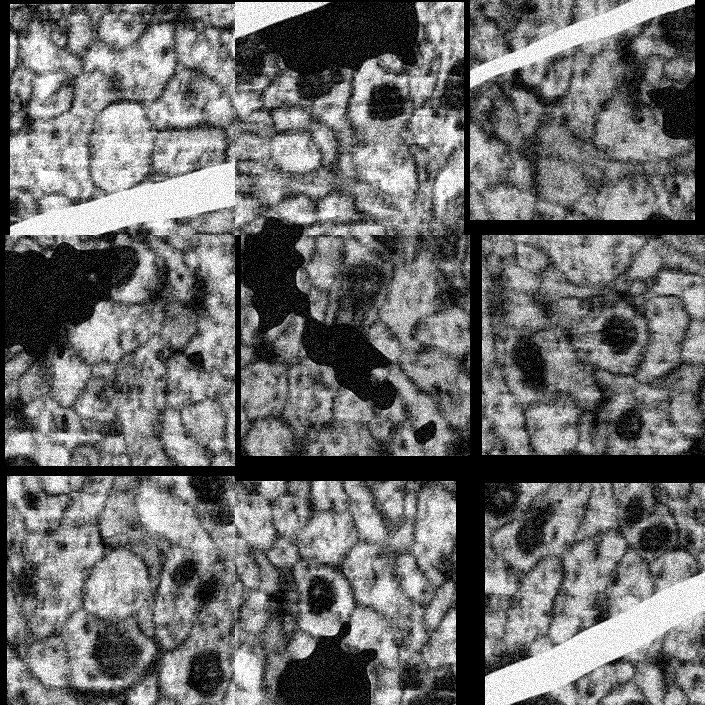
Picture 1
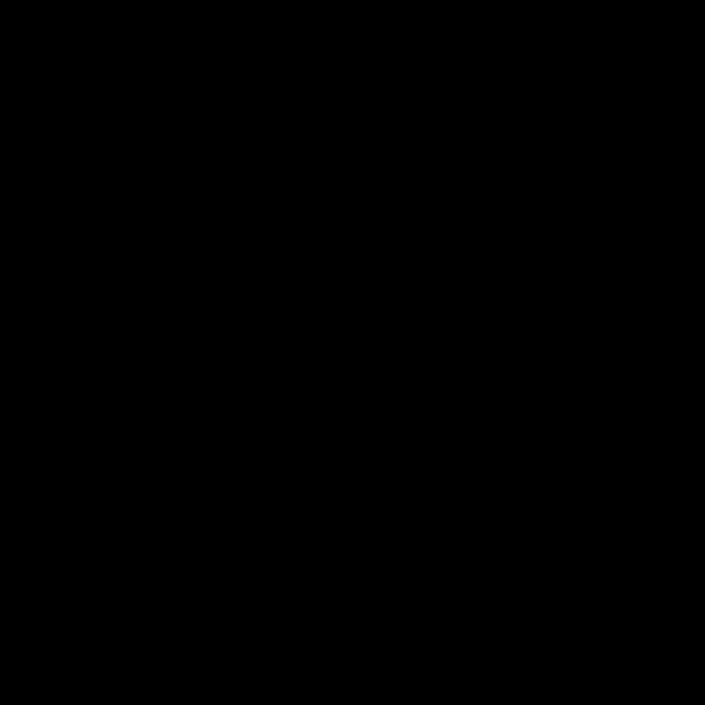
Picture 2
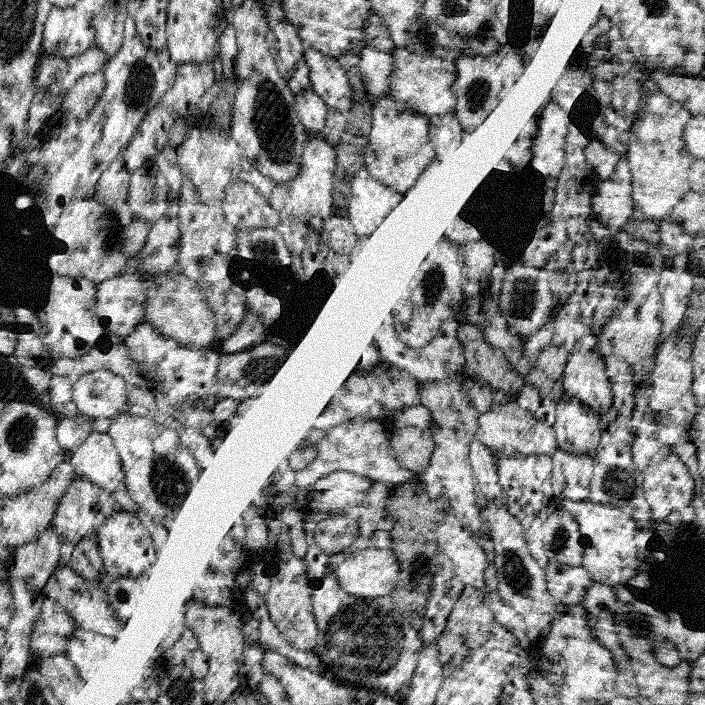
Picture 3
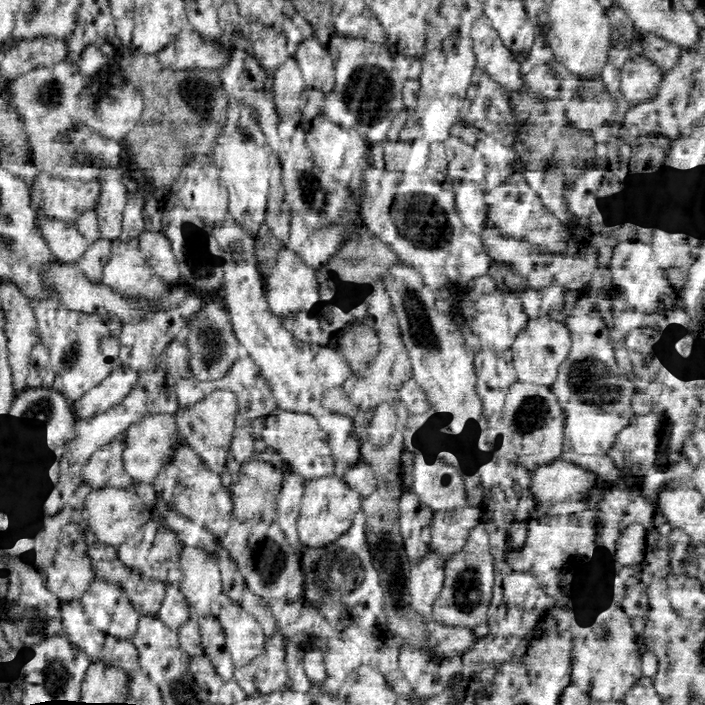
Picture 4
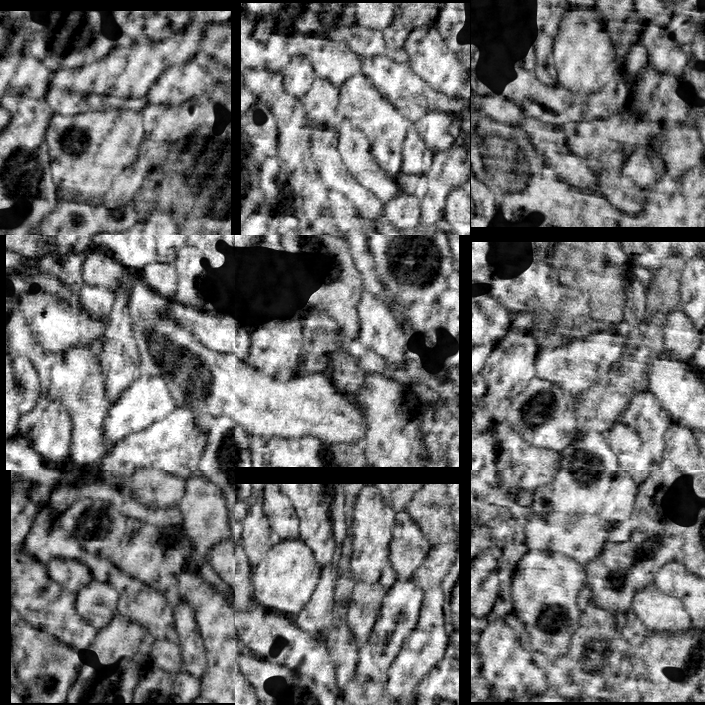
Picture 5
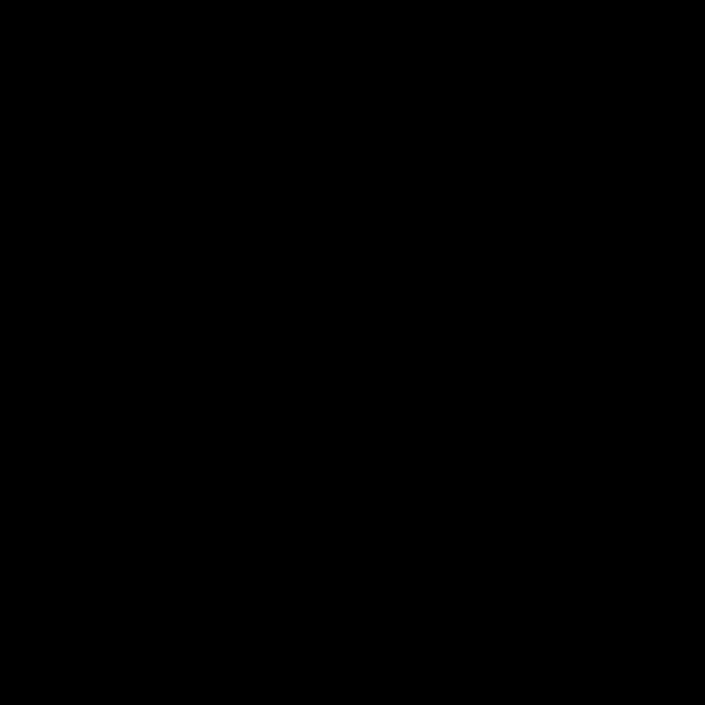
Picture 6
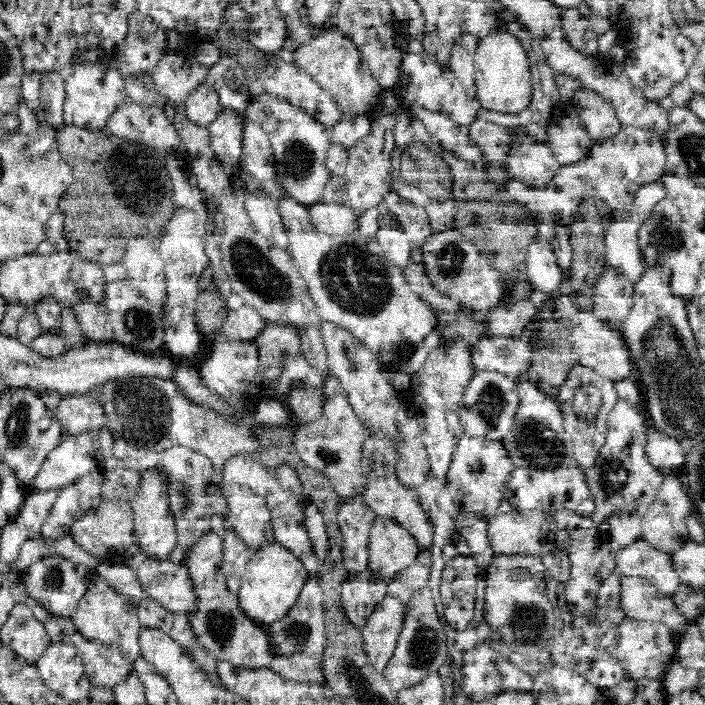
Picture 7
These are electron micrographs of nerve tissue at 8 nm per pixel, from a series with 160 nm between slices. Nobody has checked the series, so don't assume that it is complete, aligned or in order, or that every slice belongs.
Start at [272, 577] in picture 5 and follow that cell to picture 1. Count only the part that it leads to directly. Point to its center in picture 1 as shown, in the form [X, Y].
[119, 585]

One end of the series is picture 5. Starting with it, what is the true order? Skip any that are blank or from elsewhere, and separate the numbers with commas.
5, 7, 4, 3, 1

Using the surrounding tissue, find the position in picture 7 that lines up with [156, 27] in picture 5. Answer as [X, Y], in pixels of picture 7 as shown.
[66, 45]

